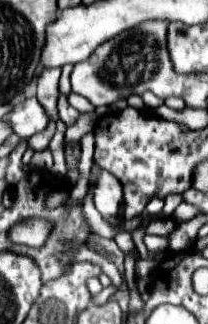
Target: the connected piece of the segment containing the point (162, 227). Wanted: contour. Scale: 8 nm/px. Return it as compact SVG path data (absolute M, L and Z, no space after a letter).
M151 220L147 226L145 226L145 234L147 232L153 232L153 234L171 234L175 230L175 222L173 220Z

